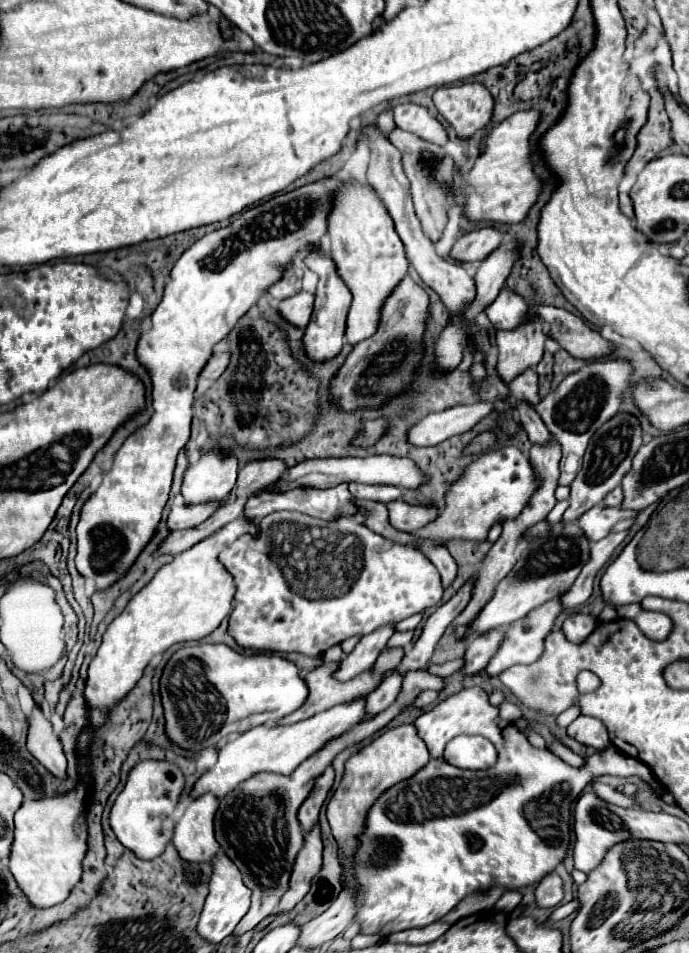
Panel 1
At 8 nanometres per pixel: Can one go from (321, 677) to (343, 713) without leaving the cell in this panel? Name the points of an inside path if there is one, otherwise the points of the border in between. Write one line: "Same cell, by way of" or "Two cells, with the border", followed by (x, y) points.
Two cells, with the border (276, 723), (277, 725), (297, 724), (338, 704), (345, 704), (345, 701), (352, 701), (357, 699), (357, 697), (365, 697)

